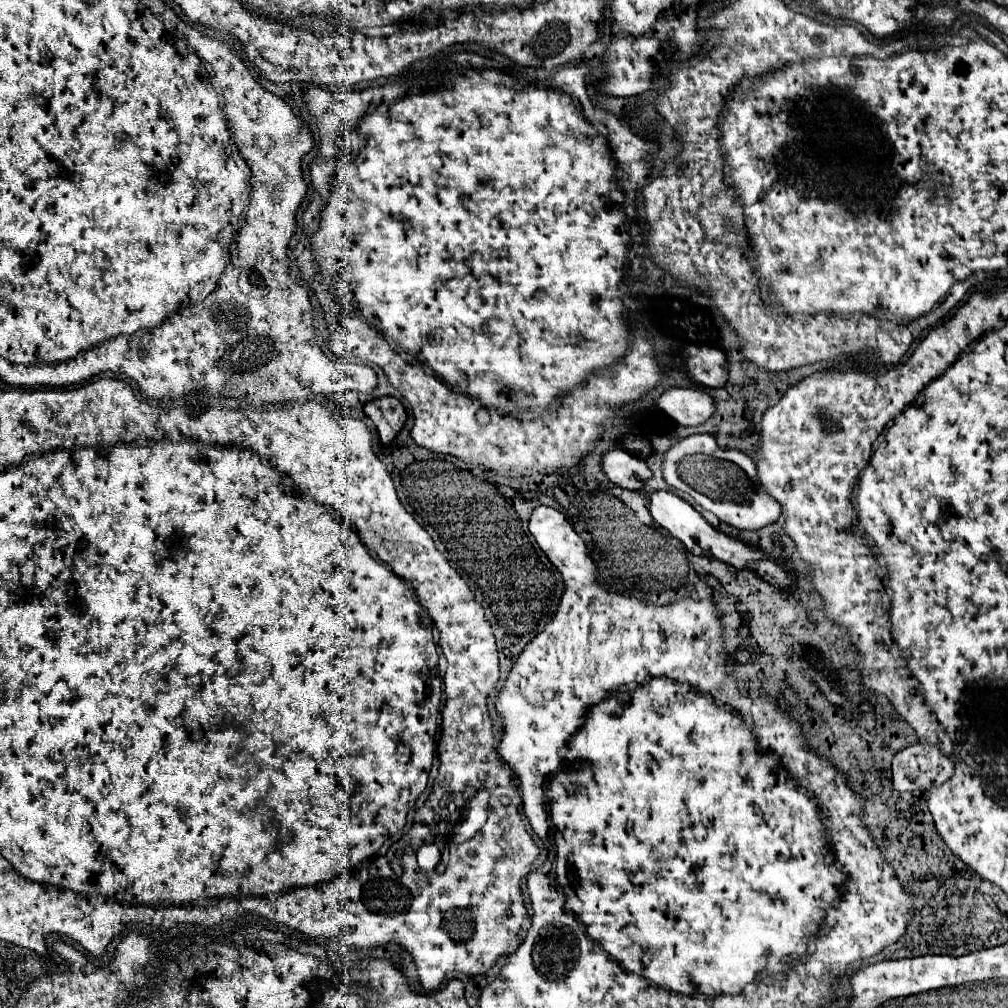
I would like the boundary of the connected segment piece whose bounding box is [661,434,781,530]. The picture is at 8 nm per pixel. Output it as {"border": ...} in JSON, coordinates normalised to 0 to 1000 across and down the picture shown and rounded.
{"border":[[[688,431],[670,438],[658,450],[656,464],[658,474],[666,484],[682,488],[693,502],[707,508],[715,518],[735,526],[753,526],[761,520],[767,520],[775,510],[773,500],[763,496],[751,480],[747,454],[731,446],[715,446],[703,431]]]}

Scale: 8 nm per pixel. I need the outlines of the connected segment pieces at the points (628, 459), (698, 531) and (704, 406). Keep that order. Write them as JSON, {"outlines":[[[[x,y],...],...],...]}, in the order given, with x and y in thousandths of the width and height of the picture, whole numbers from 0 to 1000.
{"outlines":[[[[612,444],[602,446],[596,452],[596,464],[610,482],[616,482],[622,486],[634,486],[638,482],[638,476],[646,472],[646,466],[638,456]]],[[[650,486],[642,494],[642,504],[644,504],[648,516],[656,524],[664,526],[672,536],[676,536],[686,550],[701,552],[701,554],[711,554],[711,556],[727,560],[731,563],[747,563],[755,571],[763,573],[765,579],[769,579],[771,583],[783,583],[787,579],[787,571],[777,562],[773,562],[769,556],[759,556],[759,552],[755,552],[755,548],[743,544],[741,540],[735,540],[733,536],[727,536],[727,534],[719,532],[717,528],[711,528],[684,498],[680,498],[672,490],[668,490],[664,486]]],[[[662,385],[650,403],[676,423],[697,421],[707,411],[707,395],[688,385]]]]}

